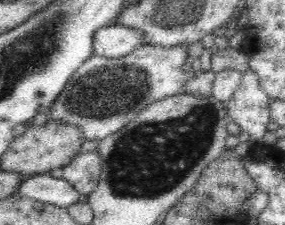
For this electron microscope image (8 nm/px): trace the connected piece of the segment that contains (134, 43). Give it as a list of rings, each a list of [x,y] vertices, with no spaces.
[[[113,24],[94,33],[92,53],[106,58],[121,58],[144,45],[144,32]]]

